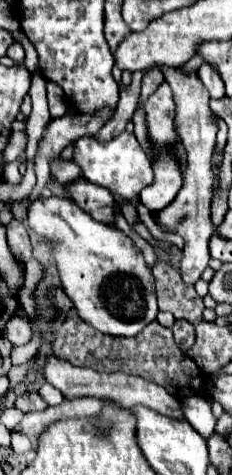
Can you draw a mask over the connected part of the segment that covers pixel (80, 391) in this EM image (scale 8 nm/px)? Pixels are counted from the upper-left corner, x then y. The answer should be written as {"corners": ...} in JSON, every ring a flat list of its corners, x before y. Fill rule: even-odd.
{"corners":[[50,353,46,357,44,363,44,377,48,383,52,383,56,389,62,391,62,395,66,399,80,399,80,397,98,397,98,399,112,399,116,403,120,403,122,407,136,407,136,405,144,405,160,415,166,417,174,417,174,419,184,419,182,409,180,409,180,401,176,397,172,397,164,387,146,381,142,377,136,375,128,375,128,373,98,373,94,369,86,369,86,367,76,367,68,361,60,361,60,357,56,357,54,353]]}

